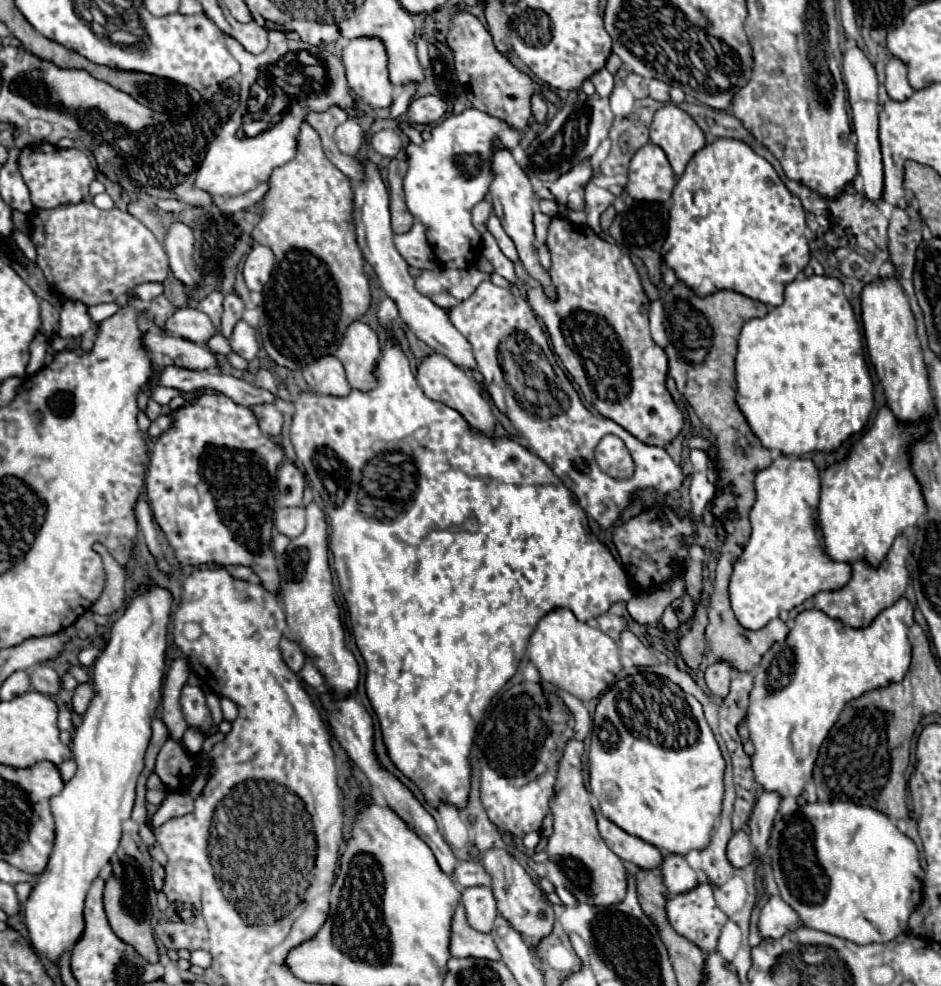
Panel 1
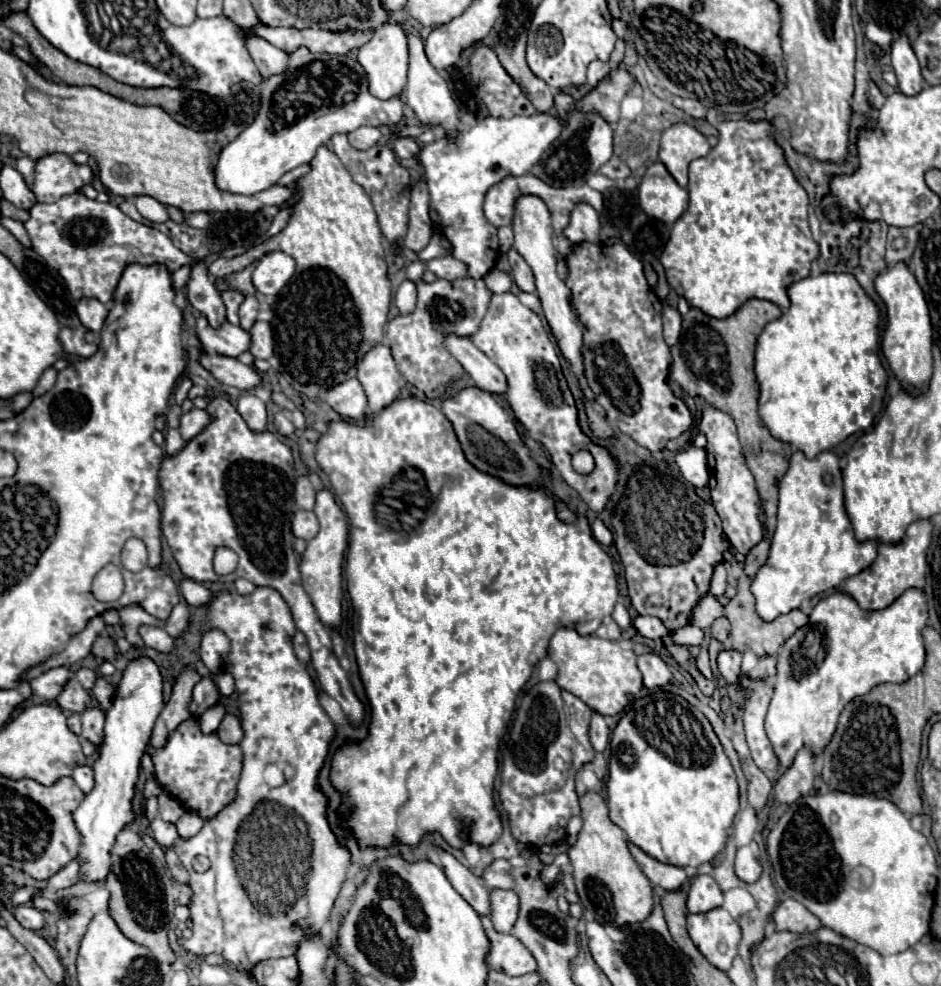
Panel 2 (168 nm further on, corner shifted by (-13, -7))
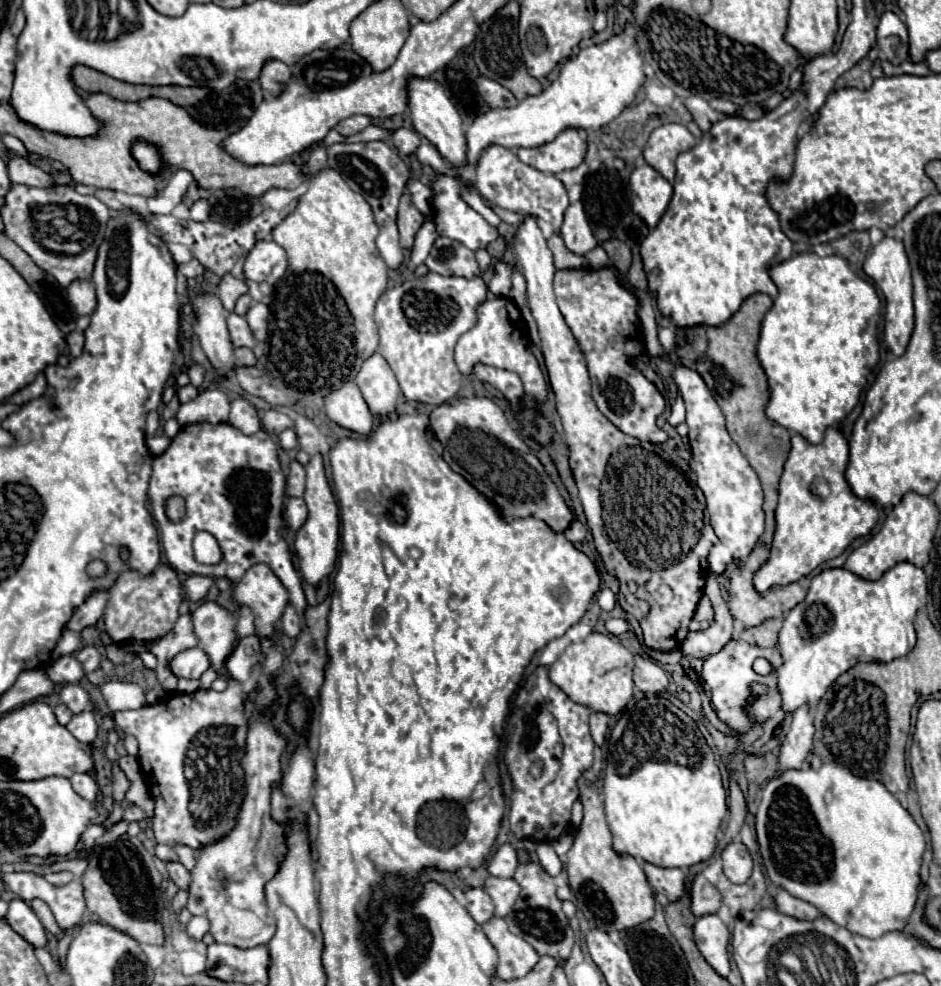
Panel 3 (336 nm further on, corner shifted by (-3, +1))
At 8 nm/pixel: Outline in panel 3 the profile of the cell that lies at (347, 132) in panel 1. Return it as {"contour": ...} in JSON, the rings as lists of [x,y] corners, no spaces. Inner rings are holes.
{"contour":[[[353,115],[353,117],[347,117],[347,119],[339,121],[339,123],[335,125],[335,129],[337,129],[341,135],[349,137],[349,135],[361,133],[369,123],[371,123],[369,117],[365,117],[365,115]]]}

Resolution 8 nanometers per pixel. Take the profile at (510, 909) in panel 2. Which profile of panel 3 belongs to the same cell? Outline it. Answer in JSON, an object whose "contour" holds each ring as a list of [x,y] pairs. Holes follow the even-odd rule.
{"contour":[[[487,877],[483,889],[493,899],[493,903],[495,903],[495,915],[497,917],[505,917],[513,909],[515,899],[519,897],[519,885],[513,879]]]}

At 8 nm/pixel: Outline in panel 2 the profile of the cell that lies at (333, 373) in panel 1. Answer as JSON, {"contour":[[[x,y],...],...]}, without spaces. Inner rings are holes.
{"contour":[[[357,379],[345,381],[343,385],[335,385],[335,389],[327,391],[327,403],[345,419],[361,421],[367,417],[367,397]]]}

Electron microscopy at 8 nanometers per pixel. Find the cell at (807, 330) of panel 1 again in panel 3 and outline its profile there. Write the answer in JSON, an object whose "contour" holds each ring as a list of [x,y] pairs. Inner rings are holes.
{"contour":[[[797,253],[789,261],[775,265],[769,275],[779,289],[779,297],[761,323],[757,343],[757,359],[769,385],[765,413],[771,421],[799,433],[805,441],[819,443],[825,429],[845,419],[859,403],[861,391],[867,385],[867,375],[879,361],[877,323],[881,303],[875,287],[857,277],[849,263],[839,255],[819,257],[815,253]]]}

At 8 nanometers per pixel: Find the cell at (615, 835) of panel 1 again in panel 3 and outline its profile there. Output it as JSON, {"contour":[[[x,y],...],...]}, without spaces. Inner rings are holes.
{"contour":[[[641,861],[641,867],[651,887],[657,893],[665,895],[669,901],[677,901],[685,891],[685,873],[681,869],[665,869],[647,861]]]}

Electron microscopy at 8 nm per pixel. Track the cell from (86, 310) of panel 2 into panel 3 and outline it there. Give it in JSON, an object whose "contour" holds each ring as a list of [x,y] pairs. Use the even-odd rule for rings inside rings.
{"contour":[[[73,281],[67,287],[69,301],[75,307],[77,315],[91,315],[93,309],[97,307],[97,297],[95,297],[95,287],[91,281]]]}

